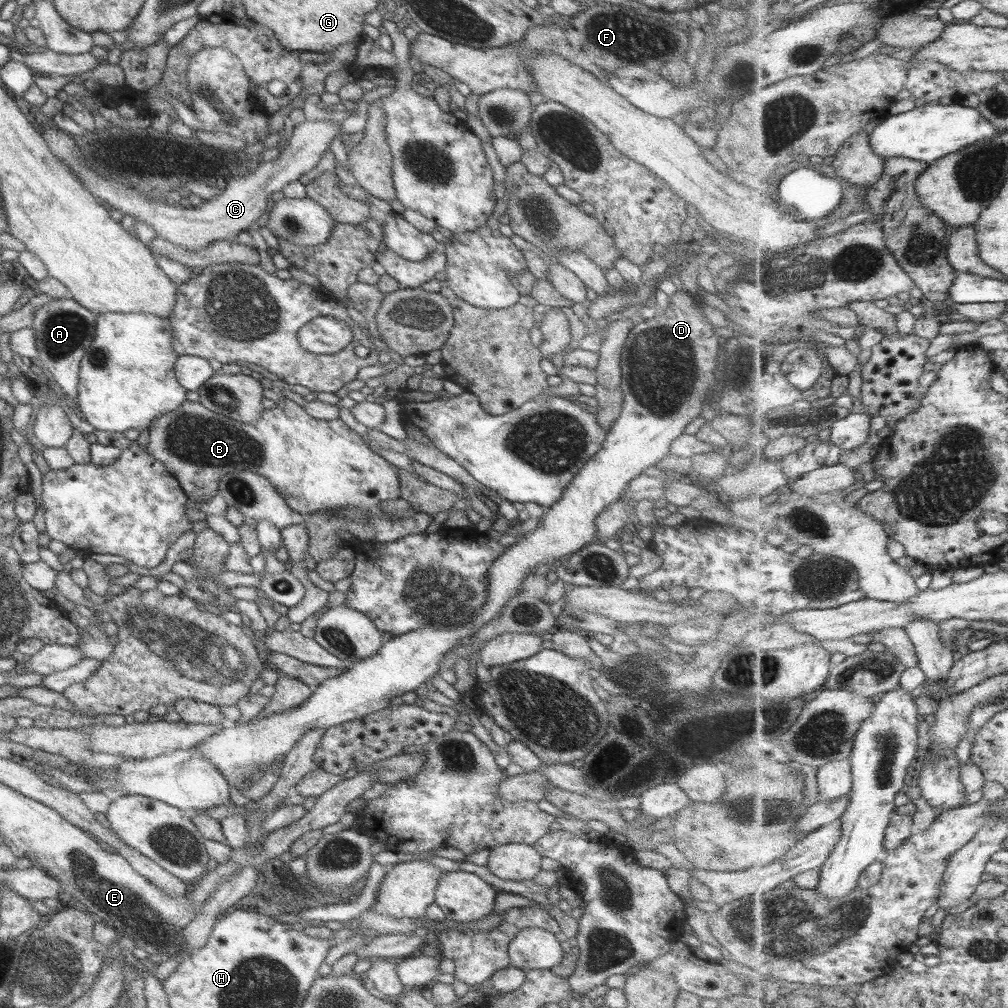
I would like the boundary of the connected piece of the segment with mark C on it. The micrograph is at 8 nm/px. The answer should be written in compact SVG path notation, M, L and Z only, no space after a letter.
M321 118L313 122L304 121L296 124L291 135L288 136L287 146L283 147L277 158L253 165L253 169L244 176L230 178L225 188L209 202L203 202L197 207L183 208L169 206L163 199L143 198L139 191L115 179L104 179L95 174L93 169L85 166L83 155L79 154L71 137L55 127L51 121L42 121L44 130L40 136L45 141L49 153L70 170L91 197L95 197L101 203L107 203L110 209L117 210L122 215L143 222L153 230L153 236L162 238L179 248L183 247L189 252L197 252L216 240L233 241L239 232L246 231L259 216L267 211L265 202L272 192L279 192L286 184L297 181L300 174L311 170L325 153L329 143L335 137L341 137L339 134L341 125L334 124L331 120L324 122L324 118Z

